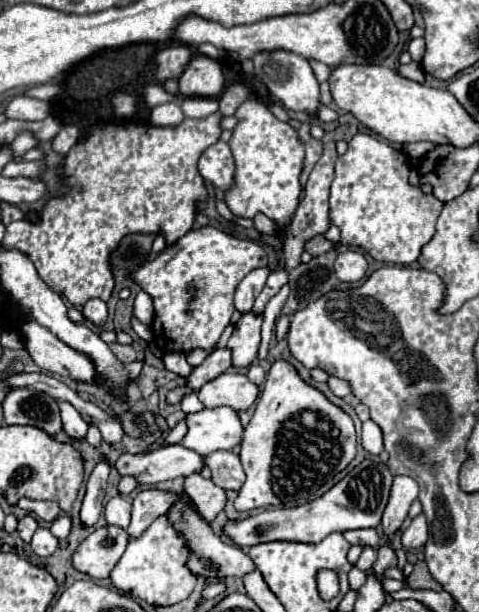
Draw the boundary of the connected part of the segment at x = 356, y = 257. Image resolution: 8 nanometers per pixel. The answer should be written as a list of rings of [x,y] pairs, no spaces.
[[[346,250],[346,252],[338,254],[338,258],[334,262],[334,270],[336,270],[338,280],[342,280],[342,282],[358,282],[358,280],[362,280],[366,276],[368,262],[366,262],[362,252]]]

